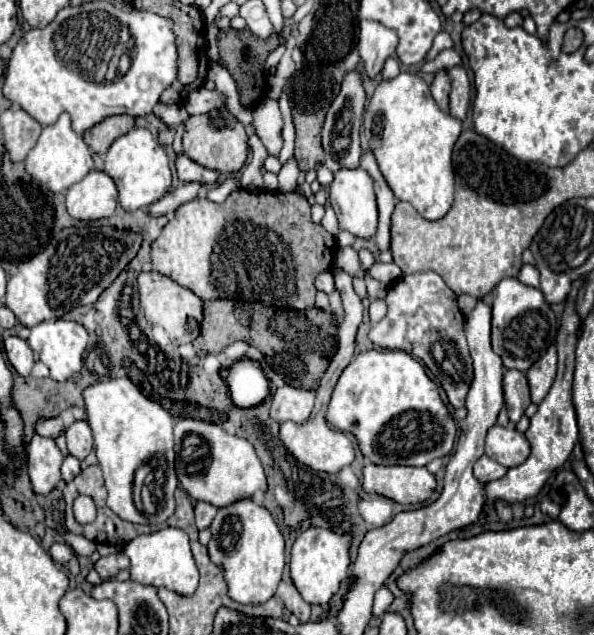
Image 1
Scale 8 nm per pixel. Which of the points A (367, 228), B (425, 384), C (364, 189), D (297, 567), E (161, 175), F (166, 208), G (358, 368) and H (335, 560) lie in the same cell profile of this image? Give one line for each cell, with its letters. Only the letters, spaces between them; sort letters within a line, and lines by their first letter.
A C
B G
D H
E
F

